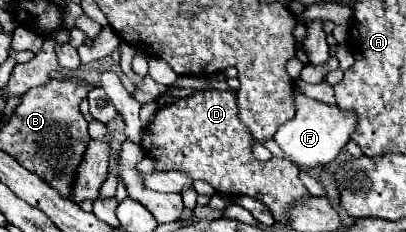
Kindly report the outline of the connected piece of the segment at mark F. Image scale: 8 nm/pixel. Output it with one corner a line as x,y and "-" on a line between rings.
299,88
293,92
295,102
295,116
285,122
275,134
275,142
281,146
281,150
299,166
299,168
317,168
333,162
341,148
349,142
351,134
355,132
357,114
353,110
339,110
339,106
329,106
317,100
311,100
301,94

